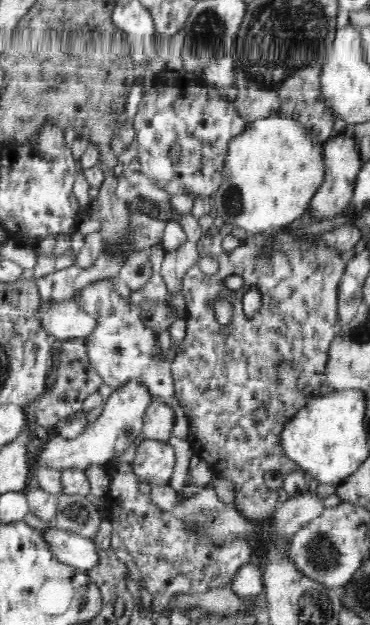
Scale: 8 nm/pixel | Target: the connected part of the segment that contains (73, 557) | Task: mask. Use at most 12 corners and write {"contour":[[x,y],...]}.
{"contour":[[58,527],[43,533],[58,561],[85,573],[99,567],[95,541]]}

